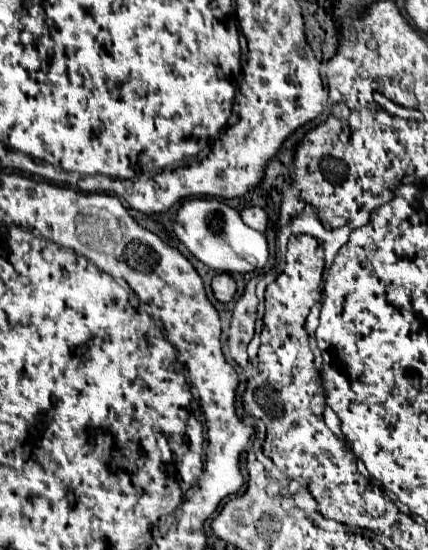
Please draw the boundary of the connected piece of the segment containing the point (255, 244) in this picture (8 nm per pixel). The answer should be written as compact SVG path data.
M216 199L182 201L174 219L174 235L198 261L222 273L250 273L268 263L266 237L244 225L238 211Z

